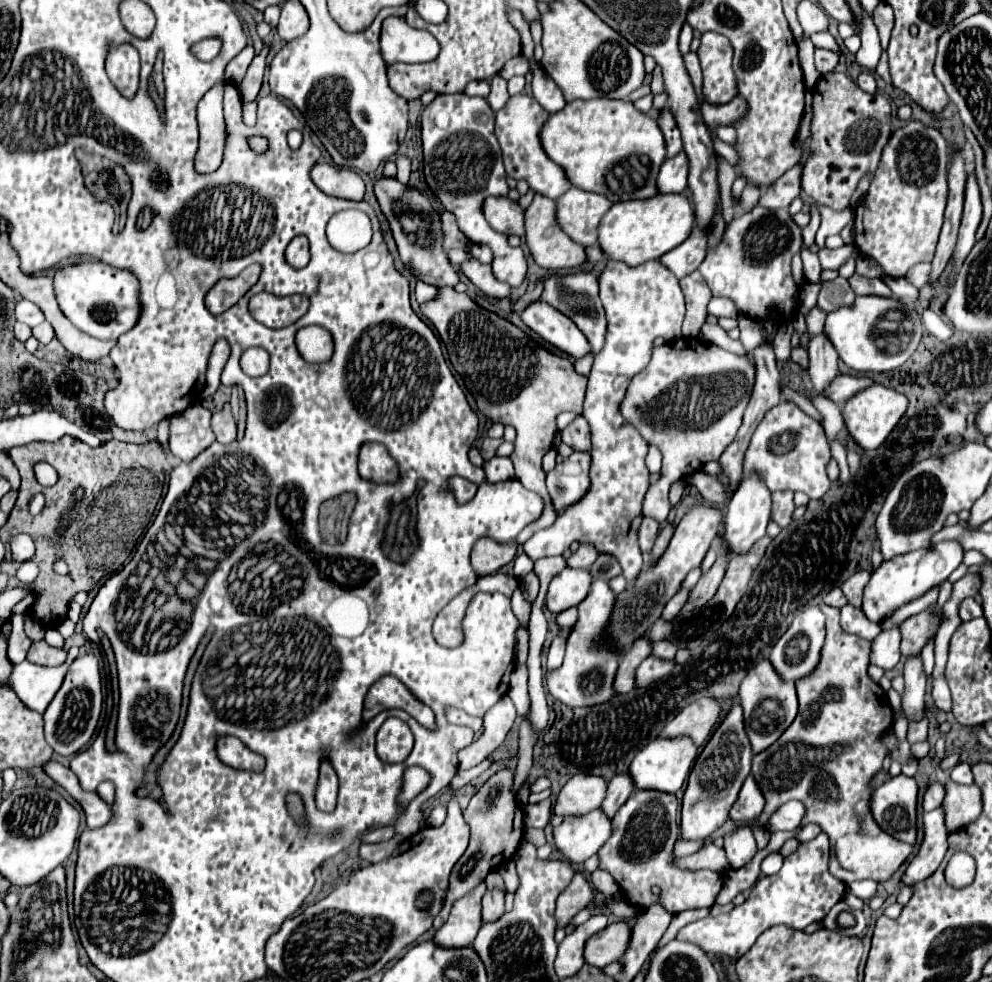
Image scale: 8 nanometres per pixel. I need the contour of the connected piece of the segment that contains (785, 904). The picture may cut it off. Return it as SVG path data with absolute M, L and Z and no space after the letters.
M821 832L817 838L801 844L793 854L789 854L779 874L759 878L751 888L749 898L741 906L735 906L729 914L719 914L715 918L707 916L703 920L687 924L685 928L681 928L677 938L693 942L701 946L705 952L737 960L755 944L759 934L763 934L771 926L785 924L789 928L803 930L811 922L821 922L825 914L845 894L845 884L829 874L827 862L829 862L829 838L825 832Z

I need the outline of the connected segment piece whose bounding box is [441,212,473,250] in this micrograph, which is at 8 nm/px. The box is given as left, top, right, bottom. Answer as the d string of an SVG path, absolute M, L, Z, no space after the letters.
M443 212L441 214L441 224L443 224L443 248L449 250L449 248L465 248L469 250L473 244L465 238L465 234L461 234L459 226L457 226L457 220L453 218L451 212Z

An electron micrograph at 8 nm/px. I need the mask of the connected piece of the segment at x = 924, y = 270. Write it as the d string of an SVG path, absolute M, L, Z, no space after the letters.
M921 262L917 266L913 266L913 270L909 270L909 274L905 274L905 278L917 286L917 288L923 288L929 280L929 272L931 272L931 264L929 262Z

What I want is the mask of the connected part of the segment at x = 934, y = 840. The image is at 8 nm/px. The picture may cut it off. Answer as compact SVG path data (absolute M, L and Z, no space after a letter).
M935 808L933 812L923 814L923 842L919 852L909 862L907 870L901 876L901 882L913 886L925 878L929 878L941 864L947 852L947 836L949 830L943 822L943 810Z

